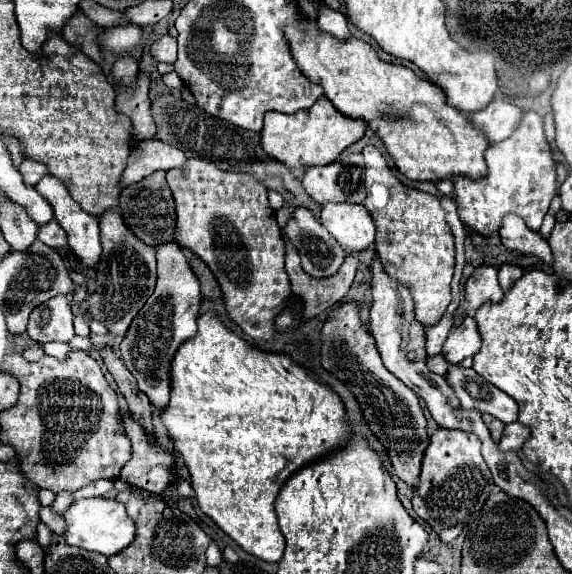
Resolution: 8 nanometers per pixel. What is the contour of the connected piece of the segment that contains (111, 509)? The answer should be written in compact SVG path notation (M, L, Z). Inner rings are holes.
M78 499L66 513L66 543L68 545L76 545L80 549L86 551L96 551L102 553L106 557L112 557L120 551L124 551L136 537L136 525L132 521L132 517L126 513L124 503L120 503L118 499Z

